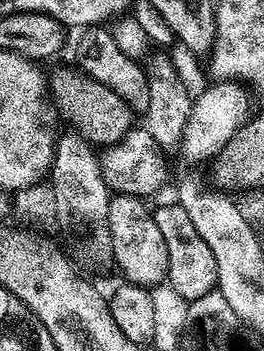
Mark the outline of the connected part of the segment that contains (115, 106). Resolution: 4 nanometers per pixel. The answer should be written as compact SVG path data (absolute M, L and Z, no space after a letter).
M63 72L51 74L49 90L53 95L54 105L58 113L69 118L75 126L74 133L82 136L86 142L96 148L106 148L118 144L133 129L133 112L113 88L105 88L105 84L97 84L97 80L87 77L82 72L67 75Z

